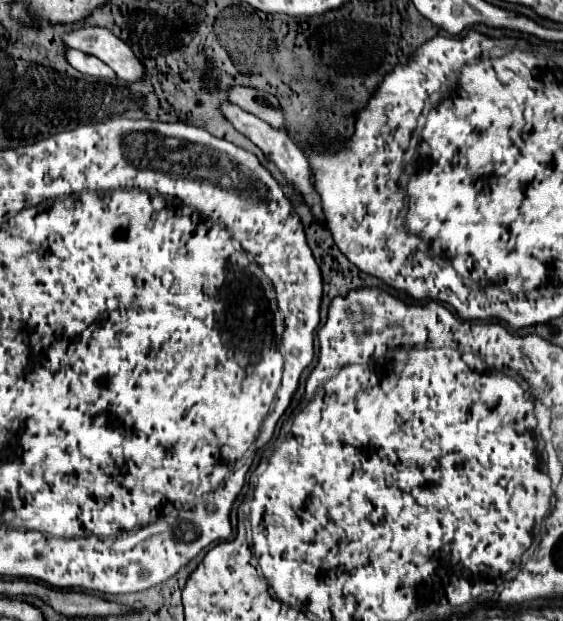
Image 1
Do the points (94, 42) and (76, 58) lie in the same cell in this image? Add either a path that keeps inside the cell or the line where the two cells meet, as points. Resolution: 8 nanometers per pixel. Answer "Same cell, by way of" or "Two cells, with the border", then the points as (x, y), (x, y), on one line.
Two cells, with the border (67, 48), (77, 49), (101, 59), (108, 67), (114, 70), (117, 79)

